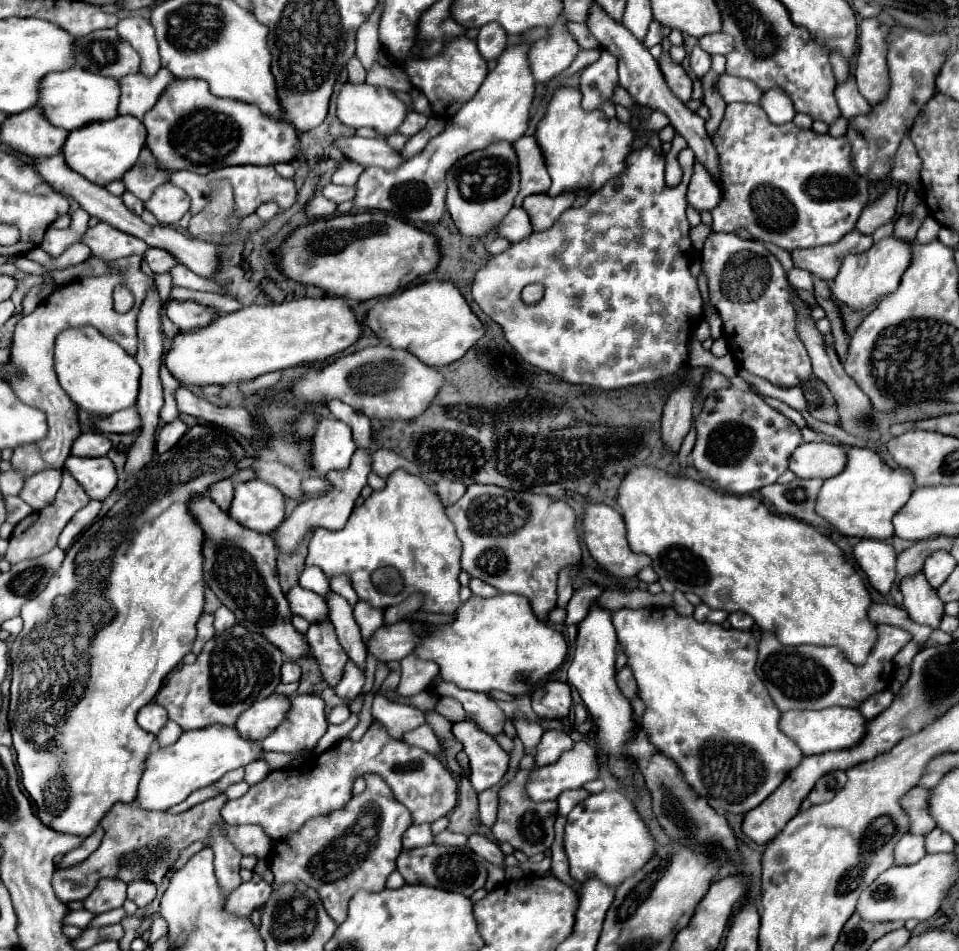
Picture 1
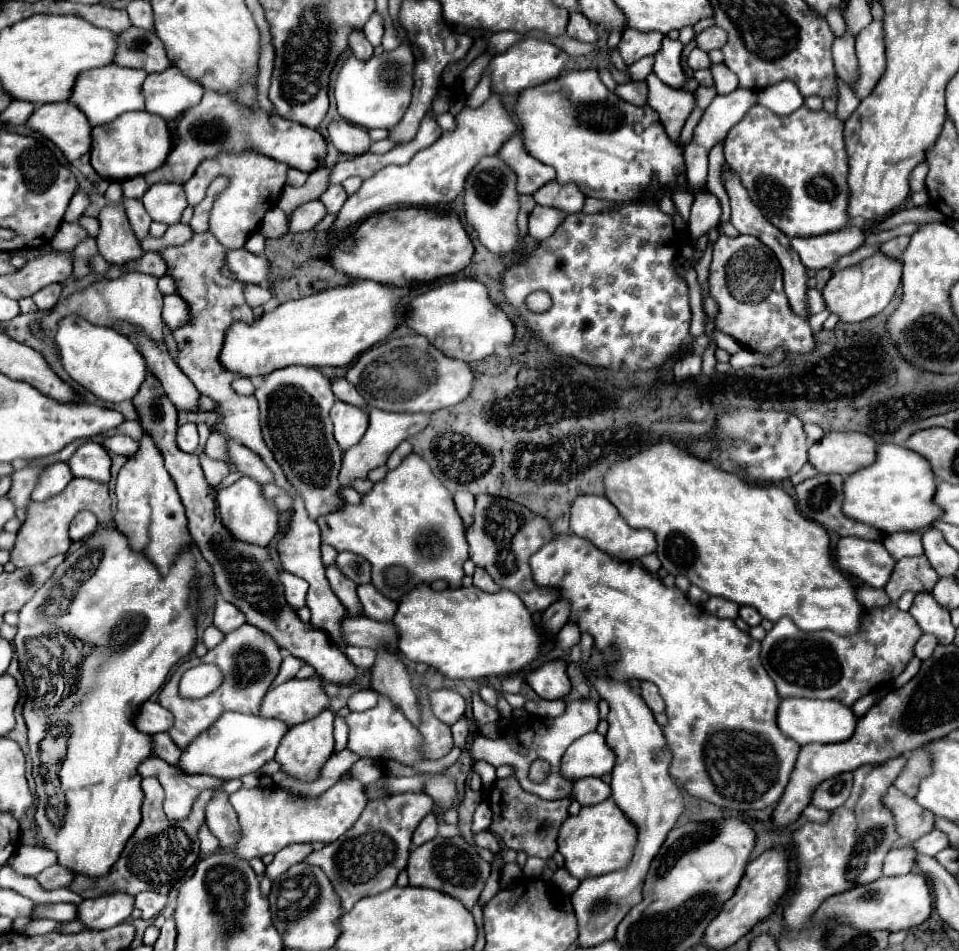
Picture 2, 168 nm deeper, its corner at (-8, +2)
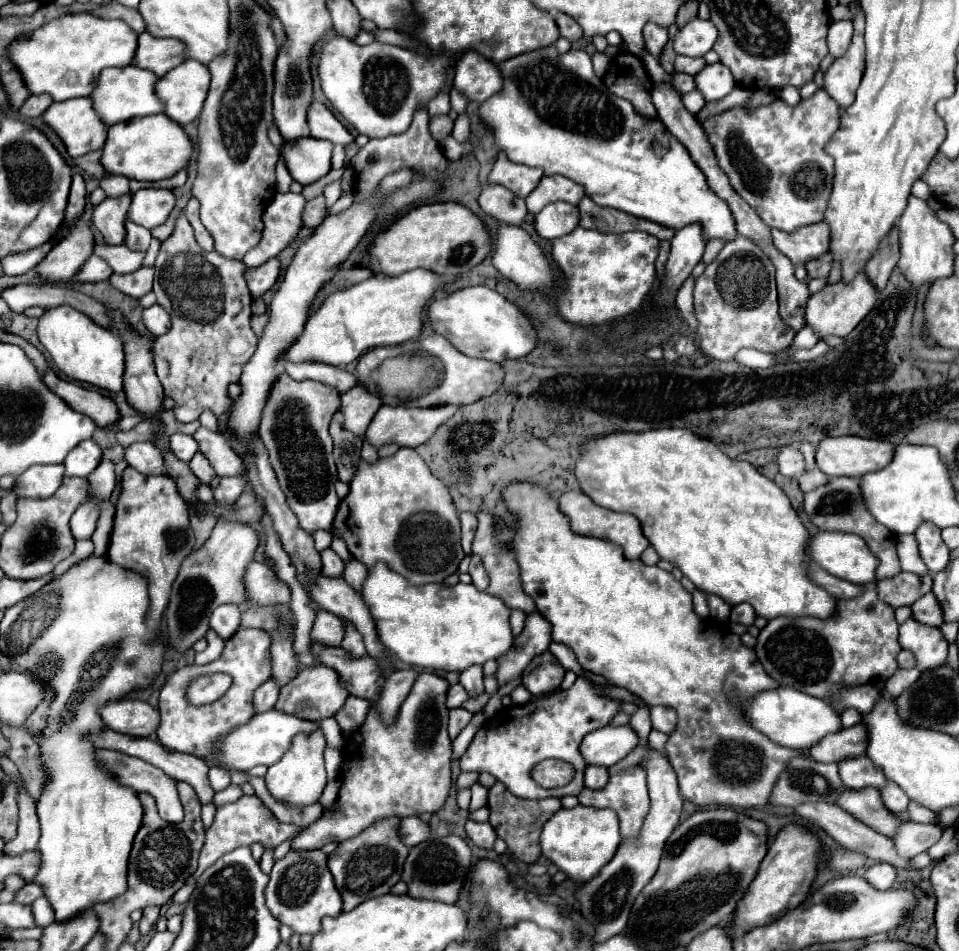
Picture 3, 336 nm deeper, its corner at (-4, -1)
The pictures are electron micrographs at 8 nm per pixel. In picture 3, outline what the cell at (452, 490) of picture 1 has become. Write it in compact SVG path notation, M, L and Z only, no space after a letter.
M460 514L460 520L462 520L462 548L464 552L470 556L472 554L472 540L474 540L474 532L476 532L476 526L478 526L478 520L474 514Z

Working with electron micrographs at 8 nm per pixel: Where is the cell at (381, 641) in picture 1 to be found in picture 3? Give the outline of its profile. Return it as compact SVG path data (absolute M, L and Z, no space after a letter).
M318 610L310 636L312 636L312 642L320 642L324 646L340 646L344 638L344 624L340 622L338 616L326 610Z

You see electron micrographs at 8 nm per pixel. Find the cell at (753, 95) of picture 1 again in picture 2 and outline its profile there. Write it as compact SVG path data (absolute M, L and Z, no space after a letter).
M712 65L710 71L714 75L718 95L728 95L738 89L738 77L726 65Z

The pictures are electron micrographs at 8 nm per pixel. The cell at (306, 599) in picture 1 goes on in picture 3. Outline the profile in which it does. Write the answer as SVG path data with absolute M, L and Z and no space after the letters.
M252 560L244 574L244 586L258 606L270 606L270 604L288 604L290 602L290 588L280 582L266 564Z

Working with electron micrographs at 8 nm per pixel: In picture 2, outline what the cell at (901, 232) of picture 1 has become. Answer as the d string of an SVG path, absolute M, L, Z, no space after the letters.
M900 235L900 237L894 237L894 239L886 241L886 243L882 243L880 251L890 255L890 257L902 257L904 249L908 247L908 243L910 243L910 237L908 235Z

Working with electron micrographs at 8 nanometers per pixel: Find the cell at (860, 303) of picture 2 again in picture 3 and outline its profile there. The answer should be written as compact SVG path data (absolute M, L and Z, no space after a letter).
M858 272L852 282L828 284L820 292L810 296L806 306L806 316L804 316L806 326L810 326L820 338L826 338L826 336L844 338L864 320L864 316L874 308L876 300L878 300L878 290L870 284L868 278L864 278L864 272Z

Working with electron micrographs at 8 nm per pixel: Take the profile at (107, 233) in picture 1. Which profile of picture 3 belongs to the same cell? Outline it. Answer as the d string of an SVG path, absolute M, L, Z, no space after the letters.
M130 194L118 198L104 198L92 212L92 224L102 232L108 244L122 244L126 230L124 220L130 206Z

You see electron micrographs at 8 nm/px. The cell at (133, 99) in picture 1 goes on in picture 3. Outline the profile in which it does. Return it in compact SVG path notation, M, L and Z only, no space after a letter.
M184 60L180 66L172 68L164 78L158 80L156 84L156 94L162 98L166 110L164 114L170 116L172 120L176 120L178 124L188 124L194 118L200 116L206 94L208 94L208 84L210 84L210 72L204 64L196 62L196 60Z

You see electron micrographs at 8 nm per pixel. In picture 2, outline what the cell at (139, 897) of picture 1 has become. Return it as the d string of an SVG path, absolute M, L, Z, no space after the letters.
M144 891L136 895L136 907L142 911L142 919L152 919L156 917L164 905L166 905L166 895L160 893L152 893L152 891Z

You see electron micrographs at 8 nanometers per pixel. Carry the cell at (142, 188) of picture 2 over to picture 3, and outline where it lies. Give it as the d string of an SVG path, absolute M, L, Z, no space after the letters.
M106 176L104 180L100 180L100 188L106 192L106 196L112 196L112 198L118 198L118 196L130 192L128 178L124 178L124 176Z

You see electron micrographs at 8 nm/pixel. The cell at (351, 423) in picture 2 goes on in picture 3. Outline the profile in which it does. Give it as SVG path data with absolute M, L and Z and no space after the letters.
M356 382L354 388L342 394L340 412L344 414L346 428L356 436L364 436L368 424L372 422L380 406L382 406L380 396L372 396L372 392L364 388L364 384Z

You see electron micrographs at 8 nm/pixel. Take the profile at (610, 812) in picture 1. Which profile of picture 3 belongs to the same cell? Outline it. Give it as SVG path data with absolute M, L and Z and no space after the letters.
M574 806L574 808L560 808L556 816L544 824L540 834L540 846L542 854L562 872L570 876L574 882L588 882L604 864L612 860L616 854L616 848L620 846L620 828L618 828L618 816L612 810L600 810L592 806Z

